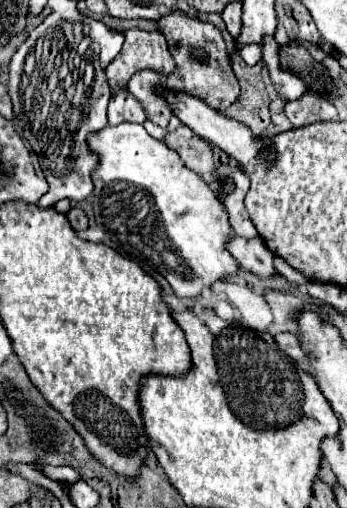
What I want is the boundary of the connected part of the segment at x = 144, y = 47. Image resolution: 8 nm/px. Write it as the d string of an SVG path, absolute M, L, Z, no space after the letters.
M128 29L124 35L126 43L120 55L106 67L112 95L126 91L130 77L142 69L152 69L164 73L166 77L174 73L176 63L168 51L166 37L160 35L160 31L148 33L142 29Z

